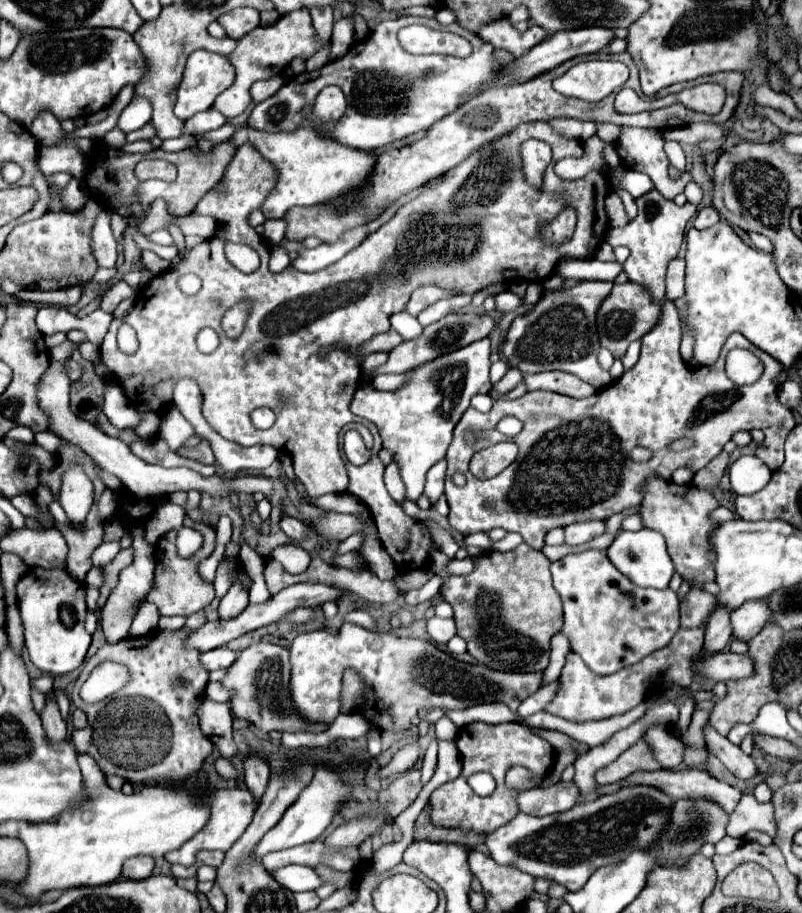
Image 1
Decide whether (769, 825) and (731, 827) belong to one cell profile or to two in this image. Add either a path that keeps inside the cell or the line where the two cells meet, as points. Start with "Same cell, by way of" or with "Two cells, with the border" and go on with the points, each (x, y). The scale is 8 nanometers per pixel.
Same cell, by way of (750, 822)

